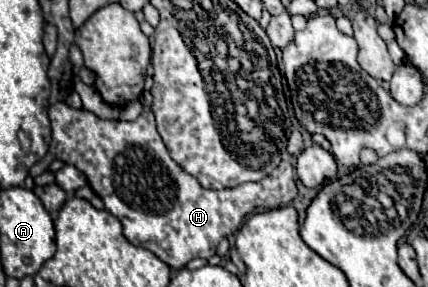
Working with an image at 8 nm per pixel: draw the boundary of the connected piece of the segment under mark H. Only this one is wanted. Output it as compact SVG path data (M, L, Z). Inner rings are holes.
M65 102L49 108L53 140L49 158L63 160L79 168L93 192L103 200L105 210L123 224L125 238L141 248L151 250L173 270L185 268L193 258L211 258L221 238L235 234L247 214L255 208L287 206L297 196L291 162L283 160L261 182L241 184L227 190L205 190L183 172L169 156L151 110L143 110L135 122L101 120L87 110L75 110Z

